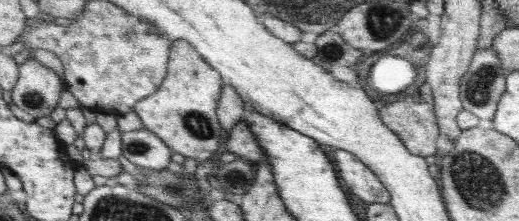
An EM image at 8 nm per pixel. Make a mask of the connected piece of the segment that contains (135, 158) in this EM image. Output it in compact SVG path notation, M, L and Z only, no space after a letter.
M141 128L121 135L122 155L139 167L160 170L169 166L174 152L151 131Z

